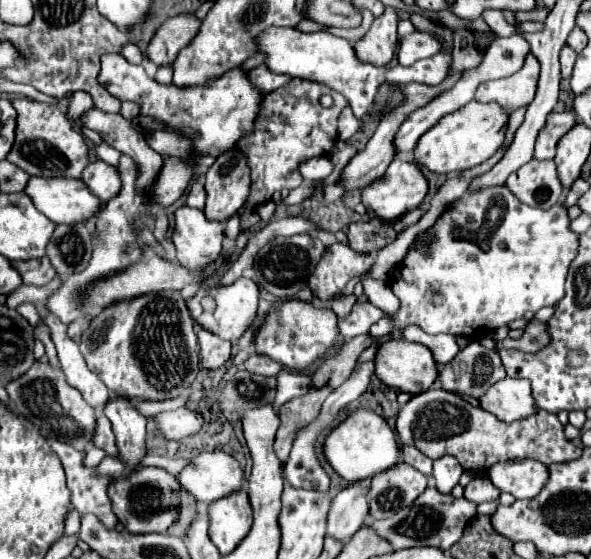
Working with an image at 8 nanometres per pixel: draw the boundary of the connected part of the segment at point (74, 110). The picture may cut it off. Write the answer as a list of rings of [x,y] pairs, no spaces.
[[[75,92],[67,116],[75,122],[77,128],[81,128],[81,124],[77,122],[77,116],[83,114],[83,112],[87,112],[89,108],[93,108],[93,98],[91,98],[91,94],[89,94],[89,92]]]

